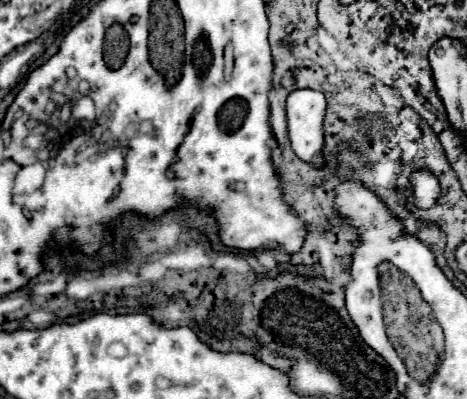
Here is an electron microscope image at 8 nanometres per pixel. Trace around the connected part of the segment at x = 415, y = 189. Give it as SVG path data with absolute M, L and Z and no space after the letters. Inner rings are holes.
M428 168L414 170L410 174L410 186L412 186L412 196L414 196L414 206L420 210L434 208L442 198L440 180Z

